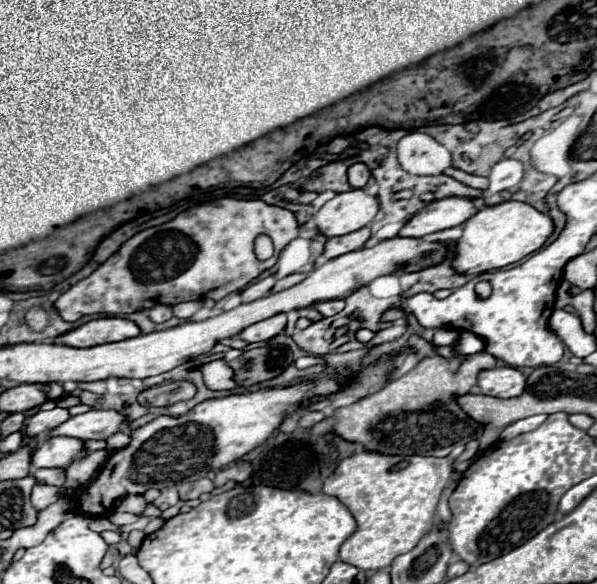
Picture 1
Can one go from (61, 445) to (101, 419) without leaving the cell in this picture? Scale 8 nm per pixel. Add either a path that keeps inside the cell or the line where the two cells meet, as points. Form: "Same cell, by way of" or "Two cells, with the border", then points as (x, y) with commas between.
Two cells, with the border (46, 436), (69, 436), (72, 438), (78, 438), (78, 440), (83, 441)

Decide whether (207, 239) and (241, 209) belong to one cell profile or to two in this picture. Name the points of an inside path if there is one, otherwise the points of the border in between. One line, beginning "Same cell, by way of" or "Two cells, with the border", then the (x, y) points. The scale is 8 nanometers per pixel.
Same cell, by way of (223, 217)

